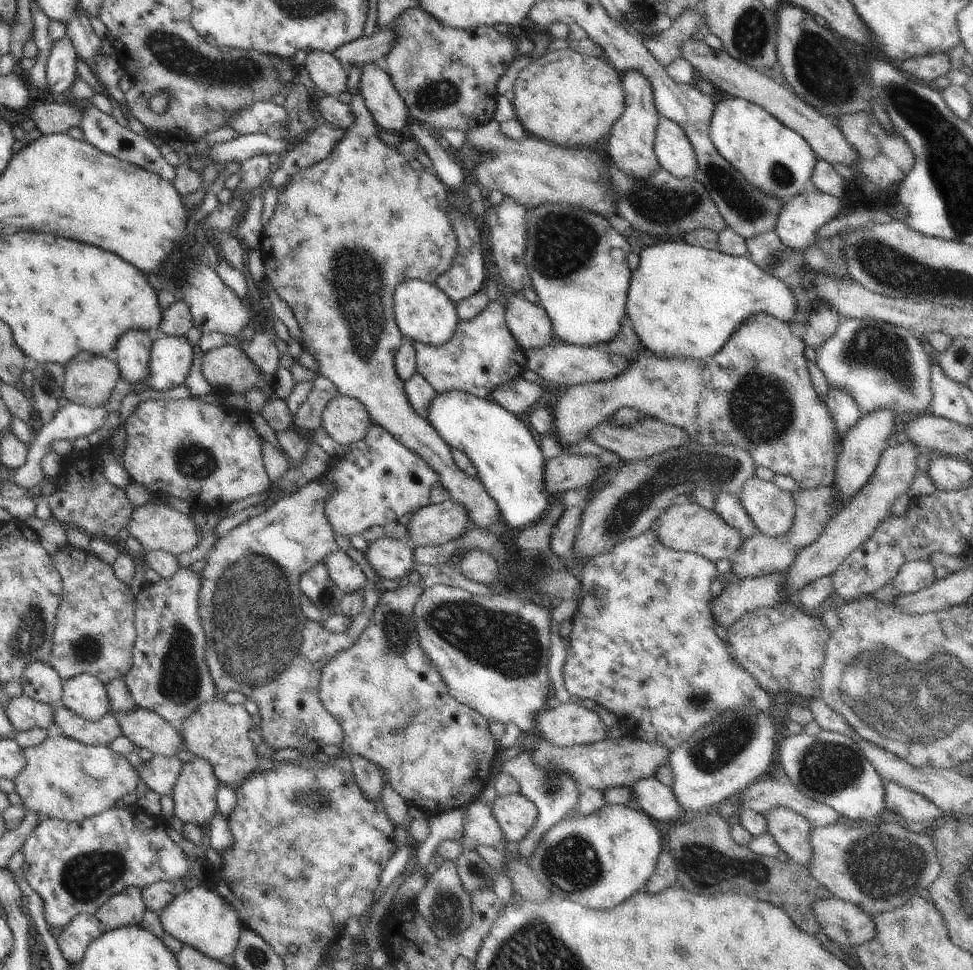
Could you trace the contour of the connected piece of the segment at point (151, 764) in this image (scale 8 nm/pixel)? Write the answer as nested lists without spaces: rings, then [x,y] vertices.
[[[155,754],[150,761],[142,761],[135,767],[136,774],[150,791],[157,792],[160,796],[170,795],[178,780],[183,762],[176,756],[171,757]]]

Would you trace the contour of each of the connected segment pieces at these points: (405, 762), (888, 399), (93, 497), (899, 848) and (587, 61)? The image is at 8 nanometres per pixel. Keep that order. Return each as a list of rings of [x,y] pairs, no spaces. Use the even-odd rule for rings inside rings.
[[[416,576],[404,581],[394,590],[384,591],[376,603],[375,611],[372,615],[370,624],[360,635],[360,638],[348,649],[340,651],[321,672],[321,681],[319,684],[320,702],[327,708],[327,711],[338,721],[338,724],[345,732],[345,739],[340,746],[341,756],[350,758],[354,755],[366,757],[374,761],[384,772],[386,772],[386,783],[390,784],[408,806],[430,813],[432,816],[441,814],[454,808],[468,806],[470,803],[479,800],[480,794],[488,784],[491,784],[493,777],[491,768],[500,748],[498,741],[495,741],[490,733],[490,724],[479,712],[473,708],[458,702],[450,693],[442,677],[438,674],[435,665],[432,665],[424,654],[423,648],[418,644],[417,632],[415,631],[415,622],[413,619],[413,610],[418,602],[420,595],[425,591],[420,585],[421,580]]]
[[[870,317],[844,318],[836,332],[815,351],[817,352],[816,364],[820,372],[826,377],[828,386],[832,389],[837,387],[852,396],[862,417],[881,408],[890,409],[897,414],[895,424],[898,426],[905,420],[917,419],[920,414],[932,415],[929,412],[929,406],[933,401],[931,366],[934,361],[930,361],[930,356],[926,354],[922,342],[920,342],[920,336],[914,332]]]
[[[120,425],[114,430],[111,430],[108,438],[106,438],[106,442],[103,442],[100,446],[92,446],[84,451],[72,450],[69,454],[64,455],[61,462],[62,472],[59,474],[60,478],[63,477],[65,479],[64,484],[61,487],[58,485],[55,492],[48,498],[48,502],[52,518],[59,524],[62,524],[66,528],[80,529],[90,537],[104,537],[110,540],[110,538],[118,535],[118,532],[120,532],[122,528],[127,526],[135,506],[130,503],[128,496],[126,496],[126,489],[112,484],[102,473],[102,456],[100,453],[104,443],[110,446],[110,452],[114,454],[119,462],[122,462],[122,456],[125,453],[127,445],[127,430],[125,429],[125,425]]]
[[[836,823],[811,830],[811,859],[807,869],[814,880],[826,887],[832,897],[850,901],[860,907],[867,915],[883,913],[900,908],[922,890],[926,890],[940,876],[941,864],[930,832],[913,832],[896,824],[880,824],[866,828],[851,828]]]
[[[569,47],[565,49],[547,51],[539,59],[532,61],[528,66],[523,68],[515,81],[510,97],[515,110],[515,116],[523,124],[526,134],[533,135],[534,137],[538,137],[544,141],[550,141],[551,143],[561,145],[562,147],[570,148],[602,147],[608,135],[610,134],[614,123],[625,111],[625,92],[622,82],[622,74],[605,57],[584,56],[582,53],[574,52],[574,50],[570,49]]]

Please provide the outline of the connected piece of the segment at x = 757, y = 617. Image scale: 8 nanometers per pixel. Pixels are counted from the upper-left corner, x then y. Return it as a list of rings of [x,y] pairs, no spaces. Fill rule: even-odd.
[[[792,602],[771,609],[760,607],[744,614],[738,622],[727,628],[727,632],[728,638],[724,642],[735,664],[743,669],[746,668],[746,672],[750,672],[760,688],[763,688],[770,696],[787,691],[794,697],[799,697],[796,700],[801,700],[802,703],[820,698],[821,668],[825,661],[825,648],[833,633],[824,624],[820,611],[808,612]]]

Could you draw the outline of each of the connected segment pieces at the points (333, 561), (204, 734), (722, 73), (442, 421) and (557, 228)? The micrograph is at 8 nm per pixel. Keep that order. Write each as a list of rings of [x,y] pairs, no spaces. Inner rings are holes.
[[[340,548],[327,554],[322,562],[327,566],[328,574],[342,589],[342,592],[351,593],[357,590],[365,590],[371,585],[363,568]]]
[[[212,700],[201,704],[188,718],[185,718],[178,732],[182,737],[184,748],[193,752],[196,757],[210,761],[214,774],[222,784],[237,788],[254,773],[254,768],[260,760],[260,756],[254,752],[253,739],[248,733],[255,727],[251,714],[246,711],[244,705],[231,705],[225,700]]]
[[[693,37],[682,42],[681,48],[681,57],[692,64],[697,75],[709,80],[716,88],[720,88],[730,96],[740,97],[764,107],[782,124],[801,134],[819,159],[824,159],[831,165],[838,162],[851,167],[859,157],[859,153],[856,153],[847,143],[845,136],[828,116],[825,117],[813,106],[798,98],[785,84],[779,85],[762,71],[732,58],[723,48],[713,50],[704,41],[695,40]]]
[[[460,389],[436,393],[427,408],[427,420],[451,446],[466,453],[474,463],[477,476],[486,492],[496,501],[504,523],[510,527],[523,530],[542,518],[549,510],[549,505],[556,500],[545,490],[544,471],[547,459],[542,455],[540,447],[534,442],[532,432],[515,414],[508,412],[494,399],[477,397]]]
[[[552,203],[543,204],[537,207],[525,208],[524,218],[527,226],[527,241],[525,242],[526,254],[525,263],[530,275],[532,286],[538,295],[539,304],[545,308],[550,320],[553,324],[553,333],[556,337],[560,338],[562,342],[567,345],[576,345],[579,347],[592,347],[601,346],[602,344],[609,343],[614,334],[618,334],[620,330],[621,320],[627,315],[625,306],[627,303],[627,290],[631,281],[631,271],[628,267],[628,254],[630,254],[630,246],[628,242],[614,230],[608,223],[608,219],[601,214],[591,211],[589,208],[581,207],[578,205]]]

